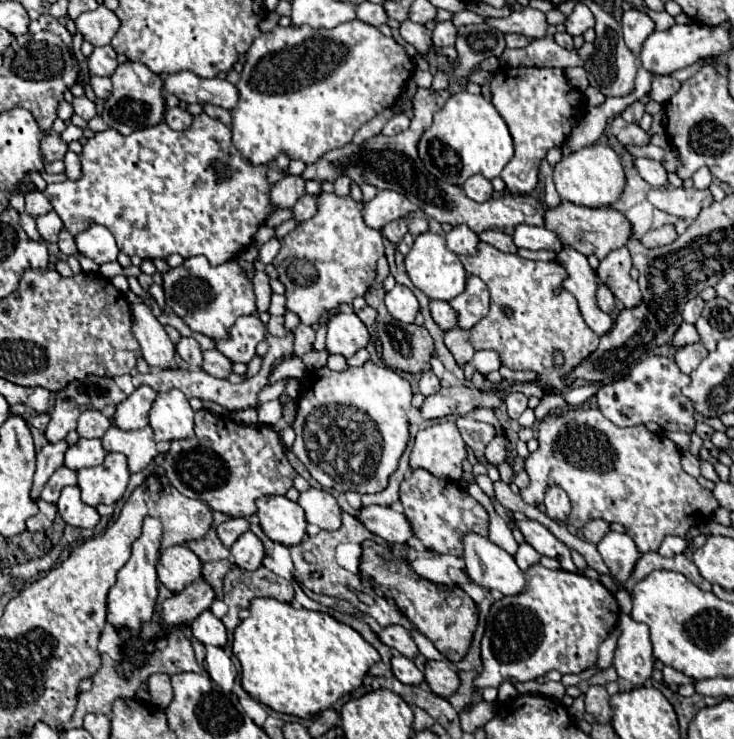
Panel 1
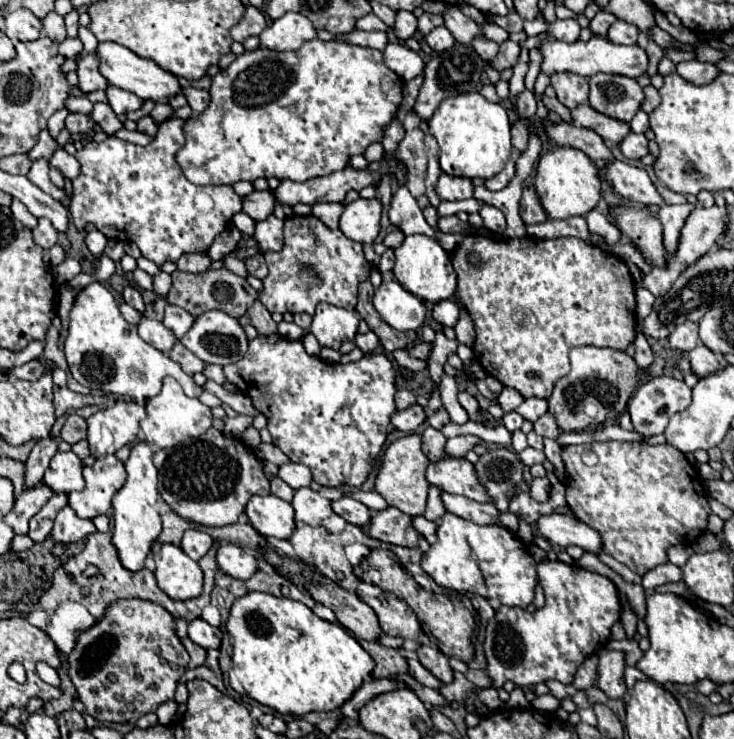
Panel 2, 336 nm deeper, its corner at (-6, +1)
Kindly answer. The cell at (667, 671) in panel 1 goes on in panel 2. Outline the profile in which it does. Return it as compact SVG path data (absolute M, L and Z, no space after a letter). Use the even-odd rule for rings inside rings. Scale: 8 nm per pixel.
M619 640L619 642L609 642L607 644L609 650L621 650L625 654L625 664L627 666L635 666L637 660L643 656L643 650L639 648L639 642L637 640Z

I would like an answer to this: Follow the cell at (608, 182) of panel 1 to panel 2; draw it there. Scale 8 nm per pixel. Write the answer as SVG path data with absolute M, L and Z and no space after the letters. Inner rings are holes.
M561 146L545 152L537 164L535 190L543 210L551 220L565 220L571 216L583 216L597 206L601 200L601 182L595 174L595 164L581 150Z

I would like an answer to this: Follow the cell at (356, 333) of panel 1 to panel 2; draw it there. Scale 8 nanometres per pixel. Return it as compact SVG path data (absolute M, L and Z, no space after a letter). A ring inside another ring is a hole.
M321 302L313 316L311 334L315 334L321 346L339 350L343 340L355 340L357 324L359 324L359 316L355 310L345 310Z

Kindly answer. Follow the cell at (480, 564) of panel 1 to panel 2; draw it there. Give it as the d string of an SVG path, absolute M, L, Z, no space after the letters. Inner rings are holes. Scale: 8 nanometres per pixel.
M445 512L435 536L437 540L421 558L421 568L441 588L469 592L483 598L499 598L505 606L525 608L533 602L537 586L537 564L515 532L497 524L479 526Z

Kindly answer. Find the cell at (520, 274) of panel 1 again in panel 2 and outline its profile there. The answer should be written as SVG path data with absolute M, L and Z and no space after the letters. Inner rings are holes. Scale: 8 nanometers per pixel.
M467 234L465 240L457 246L457 250L453 252L453 268L457 272L457 294L453 296L455 300L463 300L467 312L471 314L473 322L475 322L475 344L473 344L473 352L477 362L481 364L481 368L485 370L485 374L495 376L503 386L515 388L517 392L521 392L525 398L549 398L553 392L553 386L559 378L569 374L569 350L575 346L597 346L597 348L613 348L613 350L625 350L633 340L635 340L635 284L631 278L631 272L627 268L627 264L615 256L609 254L605 250L601 250L595 244L583 242L579 238L555 238L555 240L535 240L535 238L503 238L503 240L493 240L489 236L481 236L481 234ZM467 250L475 250L481 258L479 266L473 266L471 262L467 262Z

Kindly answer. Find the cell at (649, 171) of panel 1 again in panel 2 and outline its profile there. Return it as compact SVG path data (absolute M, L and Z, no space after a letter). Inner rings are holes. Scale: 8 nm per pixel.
M629 132L623 142L621 142L621 152L625 158L633 158L633 160L639 160L643 156L649 154L647 150L647 138L643 134L635 134L635 132Z

